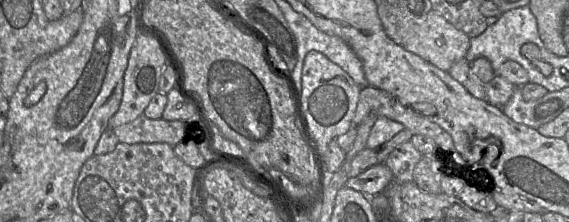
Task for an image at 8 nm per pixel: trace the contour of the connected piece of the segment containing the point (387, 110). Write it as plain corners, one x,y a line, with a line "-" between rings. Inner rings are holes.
370,85
361,87
351,127
357,127
369,113
397,121
410,130
413,135
427,136
438,147
448,150
450,153
455,150
451,135
438,124
416,114
411,108
405,107
388,92

